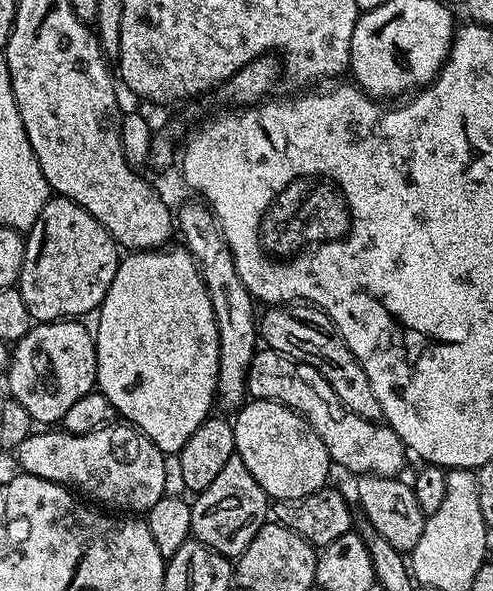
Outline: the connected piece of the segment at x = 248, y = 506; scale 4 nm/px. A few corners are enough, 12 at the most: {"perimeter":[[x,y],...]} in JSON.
{"perimeter":[[244,459],[193,498],[193,540],[236,559],[267,524]]}

